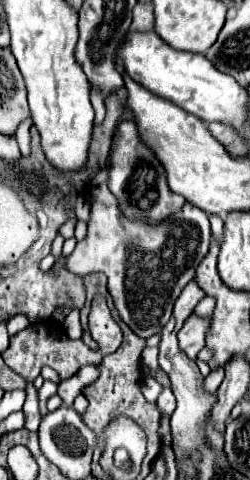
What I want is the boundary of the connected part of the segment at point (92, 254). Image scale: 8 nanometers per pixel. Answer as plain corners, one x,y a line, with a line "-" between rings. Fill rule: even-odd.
110,160
106,162
106,168
100,170
88,184
88,194
92,200
88,234
84,240
76,244
74,252
66,258
66,270
78,276
84,276
86,270
102,270
108,276
108,290
110,290
116,310
120,312
120,318
130,326
130,330
136,336
150,338
158,334
162,326
168,322
176,296
194,278
198,264
206,256
208,246
210,246
210,222
208,222
206,212
202,212
194,204
184,204
178,214
172,214
170,218
158,224
148,224
142,220
128,218
126,214
120,212
118,198
108,188
108,168
110,168

